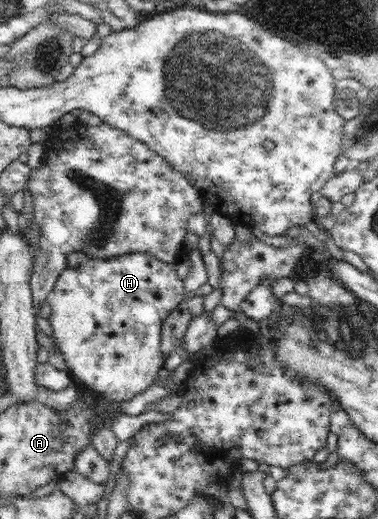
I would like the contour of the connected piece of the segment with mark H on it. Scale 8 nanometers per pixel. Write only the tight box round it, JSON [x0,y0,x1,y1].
[47,253,185,403]

